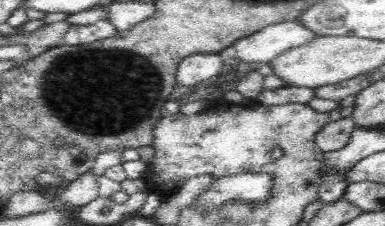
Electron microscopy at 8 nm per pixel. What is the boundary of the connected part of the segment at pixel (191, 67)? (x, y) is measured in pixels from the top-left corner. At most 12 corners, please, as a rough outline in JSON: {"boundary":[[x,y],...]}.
{"boundary":[[194,53],[179,61],[176,83],[196,87],[218,76],[217,53]]}

